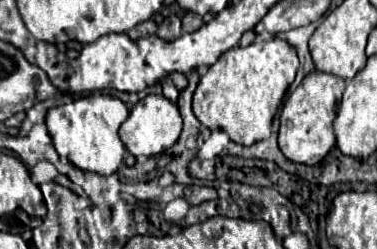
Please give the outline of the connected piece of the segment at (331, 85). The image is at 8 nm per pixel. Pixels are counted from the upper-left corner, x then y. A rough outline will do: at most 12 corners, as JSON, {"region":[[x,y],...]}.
{"region":[[311,71],[285,99],[279,147],[319,165],[345,79]]}

